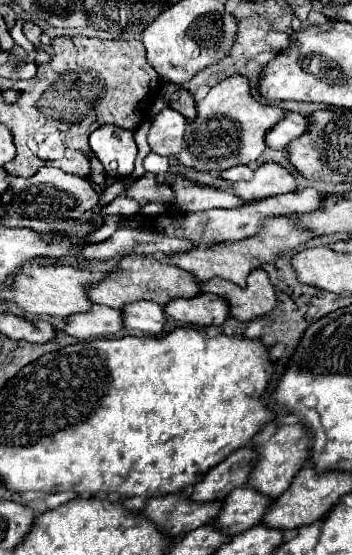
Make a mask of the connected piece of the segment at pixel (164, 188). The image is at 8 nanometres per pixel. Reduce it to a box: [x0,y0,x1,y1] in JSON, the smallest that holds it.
[125,173,175,205]

